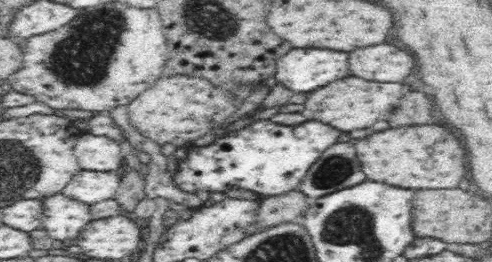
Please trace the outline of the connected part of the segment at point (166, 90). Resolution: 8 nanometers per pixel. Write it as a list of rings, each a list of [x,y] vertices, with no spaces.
[[[176,74],[161,76],[128,106],[128,112],[130,122],[139,135],[150,138],[160,147],[164,144],[184,146],[206,136],[212,128],[222,126],[240,108],[240,104],[240,95],[206,80],[205,77]]]

